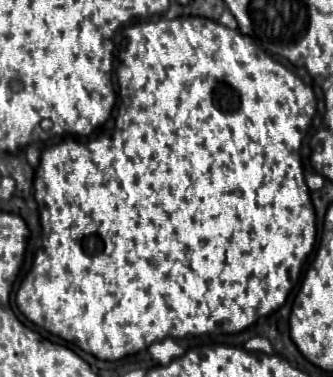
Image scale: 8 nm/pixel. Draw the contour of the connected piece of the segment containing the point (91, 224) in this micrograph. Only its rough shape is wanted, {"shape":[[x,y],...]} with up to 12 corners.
{"shape":[[122,30],[114,132],[42,150],[16,294],[120,360],[276,312],[316,96]]}

